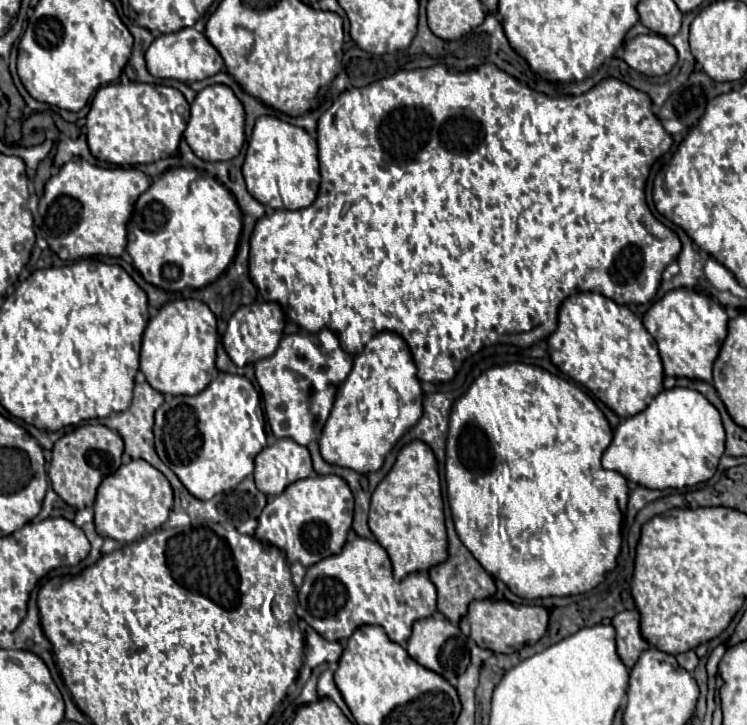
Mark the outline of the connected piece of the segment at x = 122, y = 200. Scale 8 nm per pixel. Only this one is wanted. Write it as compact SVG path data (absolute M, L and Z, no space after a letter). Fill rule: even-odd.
M73 157L51 177L39 203L39 219L35 231L49 247L67 261L93 255L119 257L127 247L127 221L129 207L135 205L141 193L149 189L149 177L139 169L125 167L97 167L81 157Z

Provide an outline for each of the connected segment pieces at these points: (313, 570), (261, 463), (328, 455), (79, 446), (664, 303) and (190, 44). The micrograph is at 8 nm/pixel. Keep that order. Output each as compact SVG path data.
M357 537L339 555L321 559L309 567L297 595L303 619L329 641L351 637L361 625L381 625L391 641L405 645L411 635L411 625L437 611L437 587L429 575L411 573L403 581L395 581L387 551L375 539L365 537Z
M277 439L275 445L265 447L255 459L255 483L265 495L279 495L293 481L305 479L313 473L311 455L307 447L293 439Z
M391 331L377 333L353 361L353 369L337 391L333 411L319 437L327 463L371 473L383 467L387 453L421 419L423 391L407 343Z
M81 425L73 433L61 437L53 447L53 461L49 467L49 479L53 491L71 507L85 509L95 503L97 487L103 481L103 475L113 473L121 465L123 439L117 431L105 425Z
M685 287L665 293L649 307L643 317L645 329L655 337L659 345L665 375L701 381L711 381L713 361L717 359L719 349L727 337L727 321L729 317L717 299Z
M183 27L177 33L169 33L169 35L159 35L151 43L149 51L145 53L145 61L147 61L151 75L163 77L163 79L177 79L183 83L207 79L207 77L211 77L223 69L221 55L207 41L207 37L199 31L195 31L193 27Z

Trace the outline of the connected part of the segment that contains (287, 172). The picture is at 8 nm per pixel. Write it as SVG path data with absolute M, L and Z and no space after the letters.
M259 117L249 139L243 177L247 191L267 207L291 211L309 207L319 189L317 141L305 129L289 125L277 117Z

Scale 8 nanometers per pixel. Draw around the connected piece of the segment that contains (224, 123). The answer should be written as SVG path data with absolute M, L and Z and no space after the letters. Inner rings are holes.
M209 85L197 93L191 103L191 117L185 129L185 141L193 153L205 161L229 161L239 155L245 143L245 109L227 85Z

